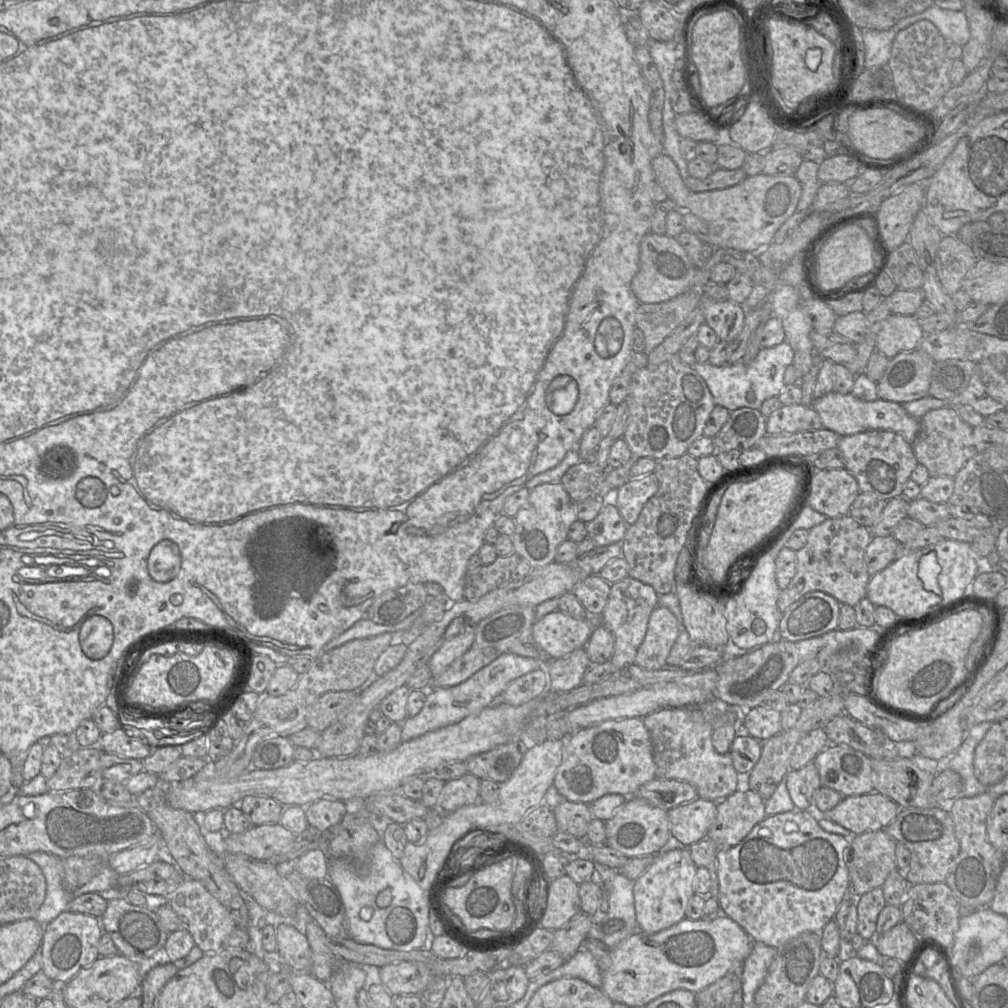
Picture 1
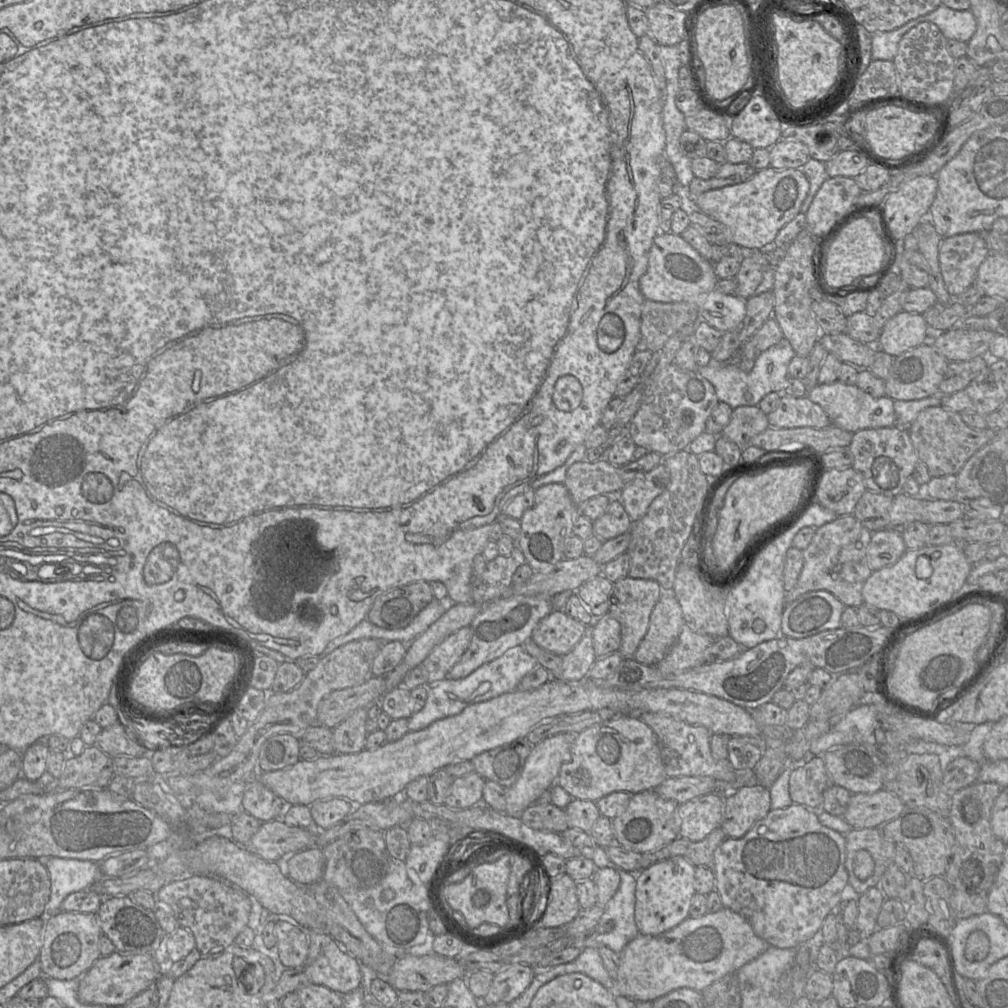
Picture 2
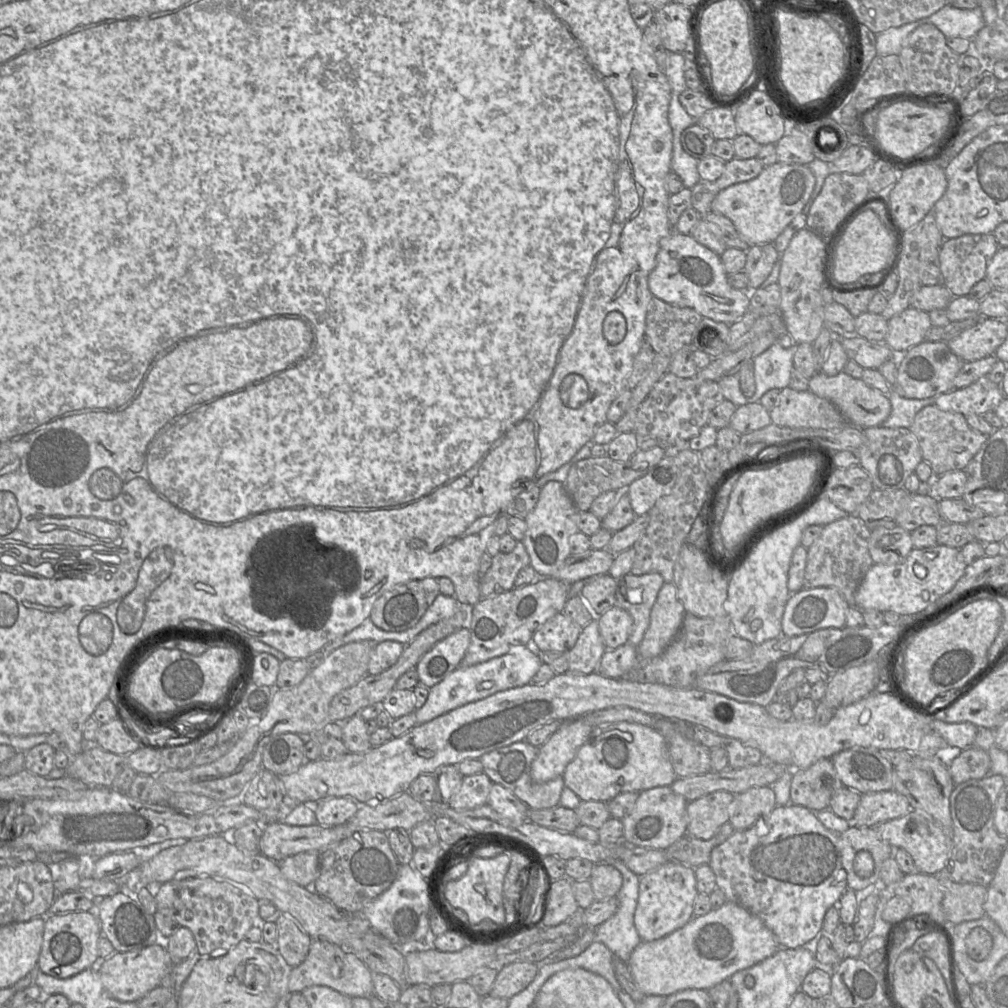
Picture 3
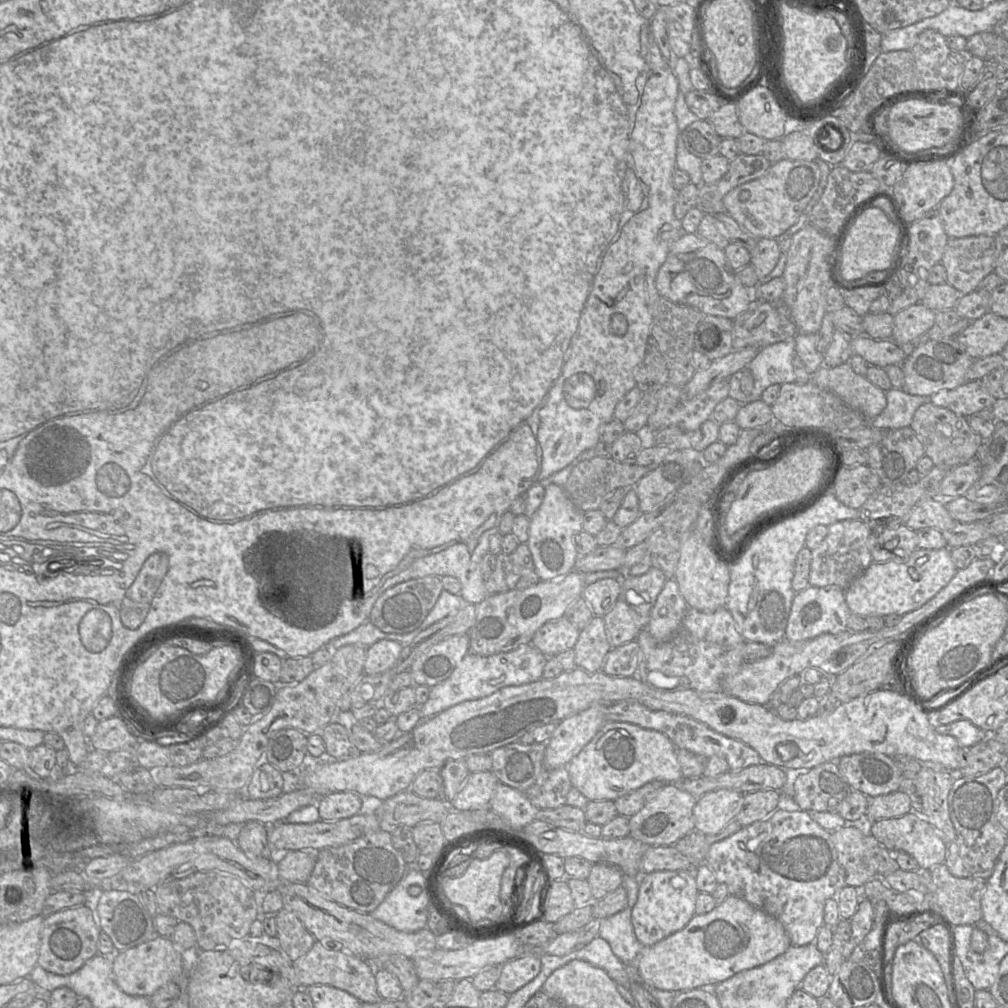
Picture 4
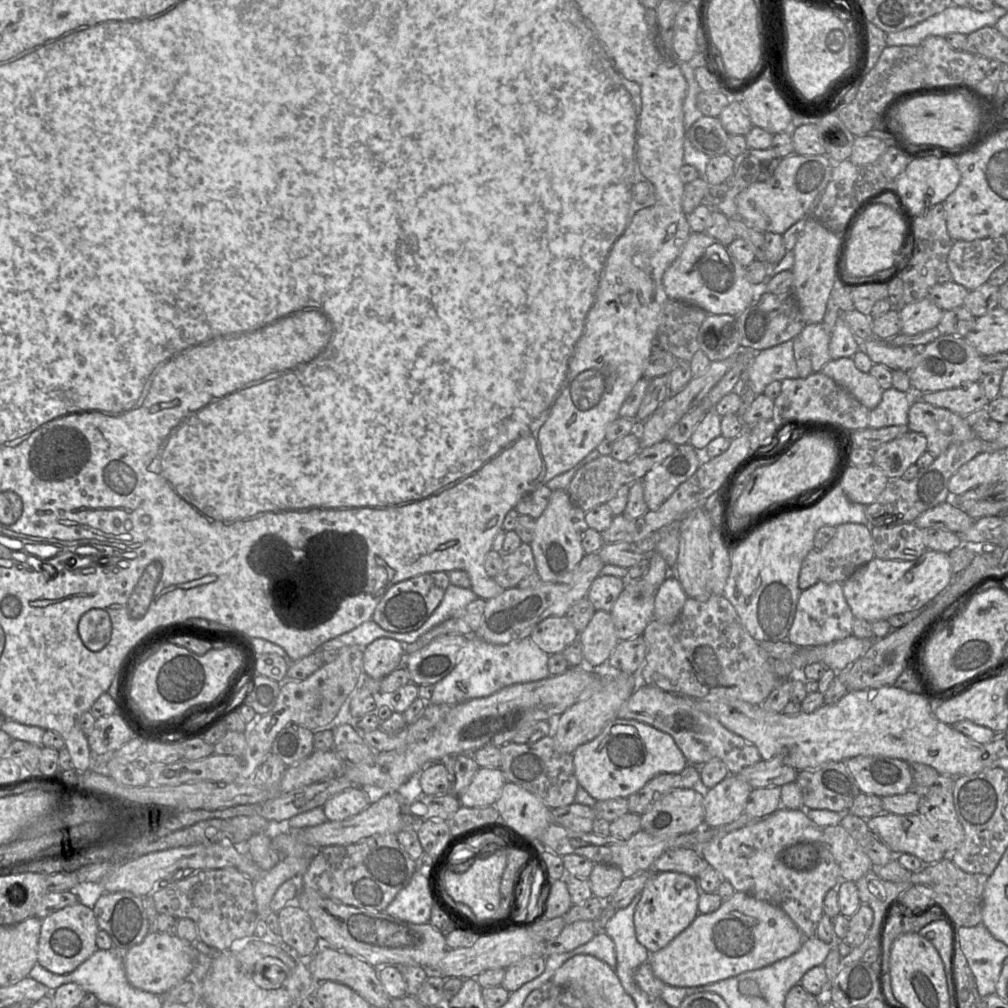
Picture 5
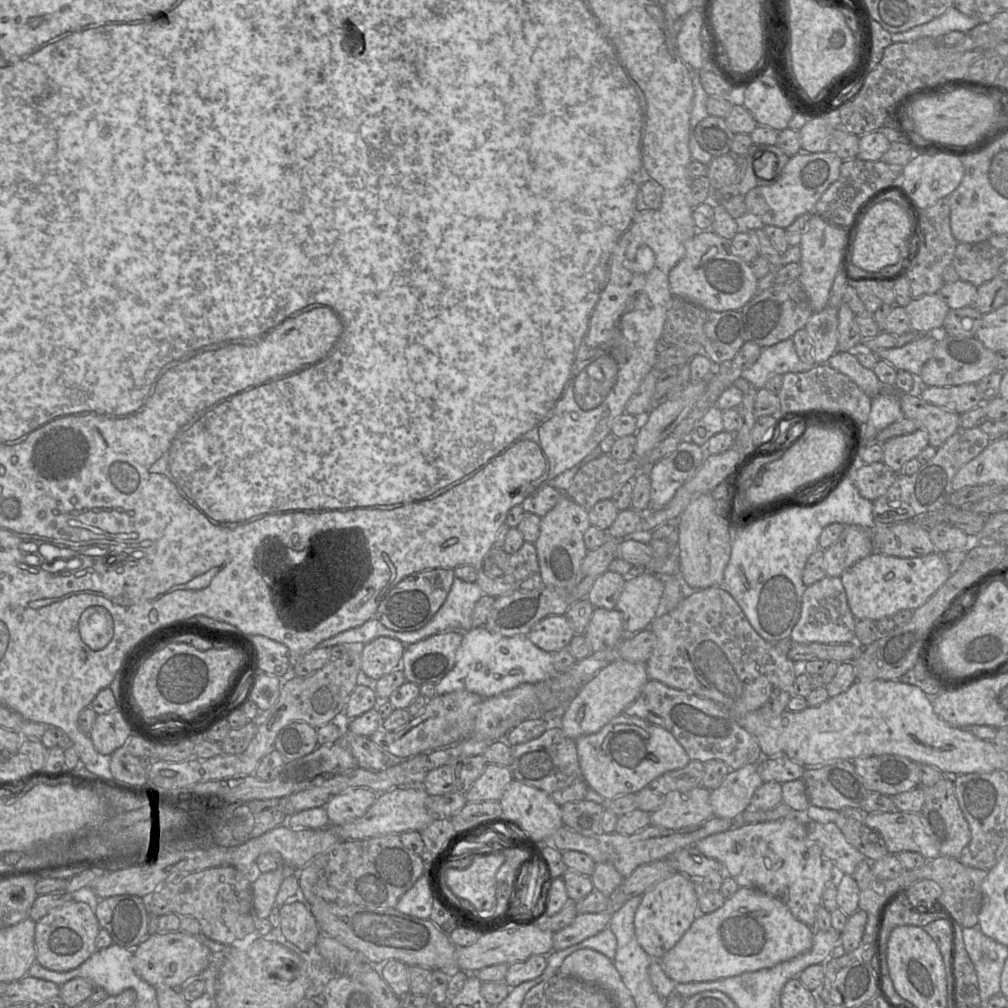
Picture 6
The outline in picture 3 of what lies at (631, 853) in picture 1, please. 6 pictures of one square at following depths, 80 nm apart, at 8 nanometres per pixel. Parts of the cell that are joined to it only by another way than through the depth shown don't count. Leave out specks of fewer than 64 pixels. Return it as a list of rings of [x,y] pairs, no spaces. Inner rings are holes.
[[[671,786],[655,787],[639,792],[634,809],[621,820],[624,827],[623,842],[628,845],[666,850],[687,833],[688,816],[686,807],[688,802],[682,795],[675,793]]]

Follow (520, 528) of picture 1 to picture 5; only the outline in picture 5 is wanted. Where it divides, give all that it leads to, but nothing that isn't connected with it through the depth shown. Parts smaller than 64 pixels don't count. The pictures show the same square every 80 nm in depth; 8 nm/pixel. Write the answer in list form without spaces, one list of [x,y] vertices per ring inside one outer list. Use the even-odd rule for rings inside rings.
[[[566,490],[552,491],[546,509],[536,519],[534,537],[530,543],[536,571],[543,582],[561,582],[570,577],[585,556],[582,547],[582,535],[588,528],[585,513],[571,501]]]

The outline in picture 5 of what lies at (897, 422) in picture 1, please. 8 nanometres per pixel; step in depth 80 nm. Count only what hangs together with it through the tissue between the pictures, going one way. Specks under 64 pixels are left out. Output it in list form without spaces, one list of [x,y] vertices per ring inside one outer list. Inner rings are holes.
[[[852,358],[830,360],[821,372],[846,389],[869,410],[873,410],[881,402],[884,390],[869,372],[858,370]]]

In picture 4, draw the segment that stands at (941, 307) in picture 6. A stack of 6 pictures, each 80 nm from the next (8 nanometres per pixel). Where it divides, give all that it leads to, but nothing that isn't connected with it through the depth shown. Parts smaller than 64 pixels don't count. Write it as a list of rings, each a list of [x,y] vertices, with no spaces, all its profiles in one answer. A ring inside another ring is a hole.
[[[921,303],[898,312],[891,339],[902,348],[910,348],[915,339],[935,325],[935,313]]]

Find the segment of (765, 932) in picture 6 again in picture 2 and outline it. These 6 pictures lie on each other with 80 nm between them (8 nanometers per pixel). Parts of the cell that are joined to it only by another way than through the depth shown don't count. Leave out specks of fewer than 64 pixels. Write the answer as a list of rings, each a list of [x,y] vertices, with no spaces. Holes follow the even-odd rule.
[[[727,908],[716,913],[706,913],[700,918],[686,918],[675,928],[660,935],[639,934],[619,953],[620,966],[614,980],[614,994],[635,1002],[655,1001],[674,990],[689,988],[702,992],[727,974],[738,971],[745,964],[763,954],[770,945],[758,937],[751,925],[739,914]]]

